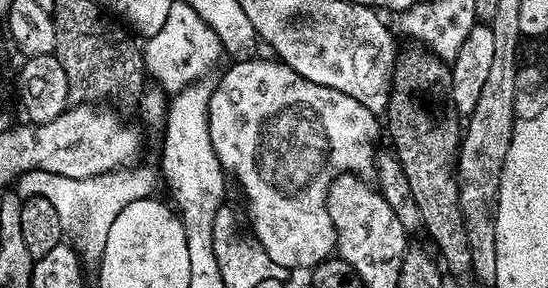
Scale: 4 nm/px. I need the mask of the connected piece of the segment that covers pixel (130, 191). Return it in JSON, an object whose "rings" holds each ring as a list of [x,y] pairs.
{"rings":[[[137,164],[88,179],[72,179],[36,169],[18,177],[16,188],[23,197],[40,196],[51,202],[60,217],[63,233],[67,237],[74,237],[82,245],[81,259],[85,263],[97,265],[103,258],[108,230],[120,211],[134,201],[151,199],[155,195],[154,190],[157,184],[159,186],[160,178],[157,171],[153,170],[144,164]]]}

